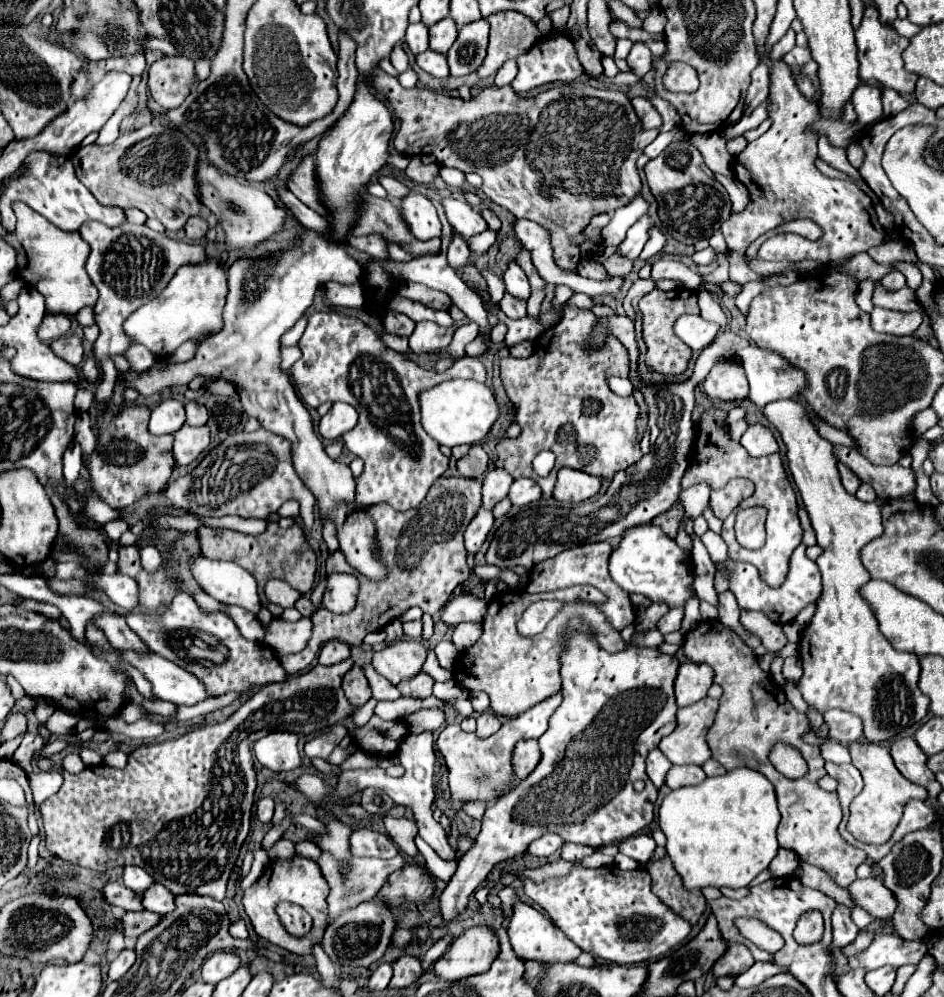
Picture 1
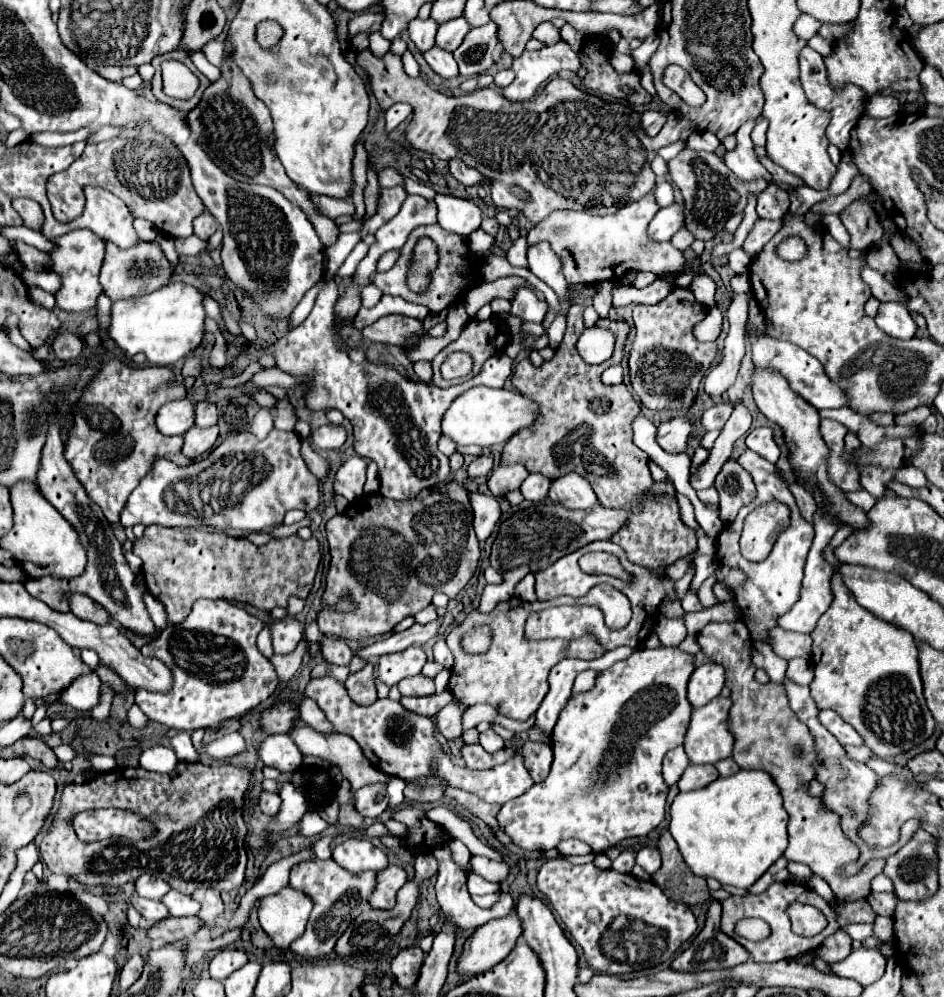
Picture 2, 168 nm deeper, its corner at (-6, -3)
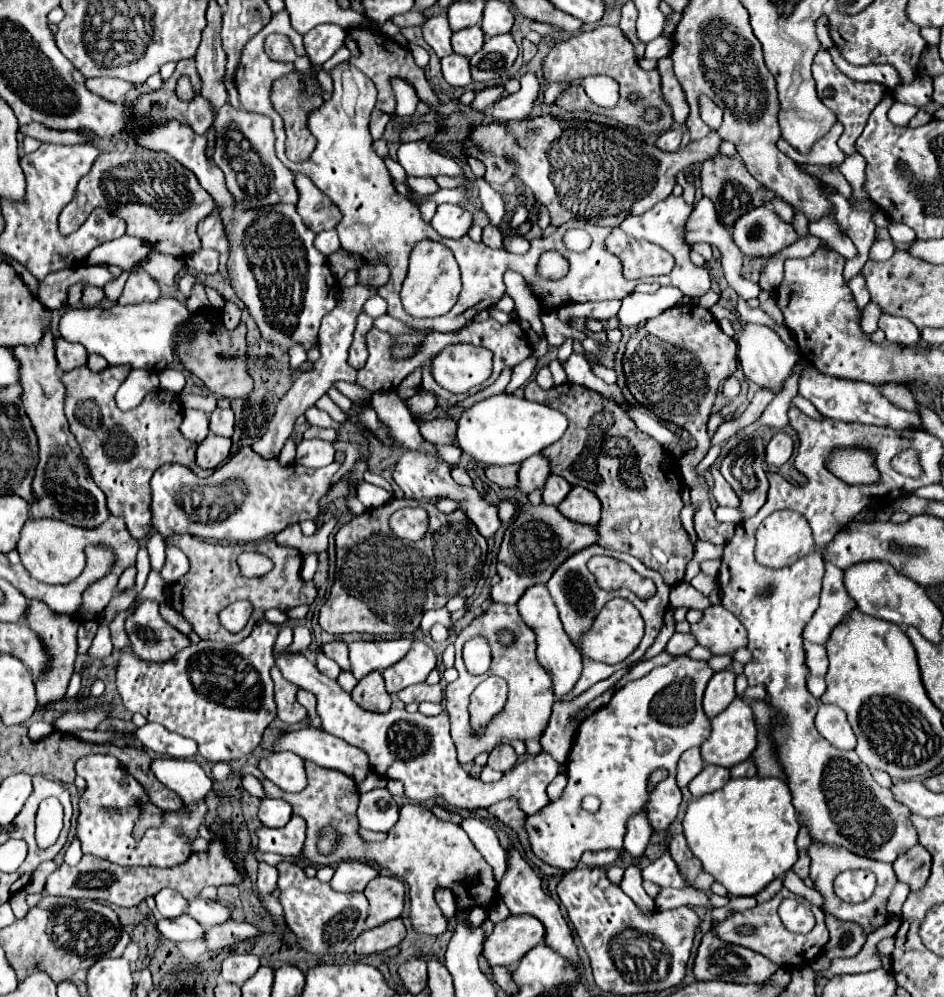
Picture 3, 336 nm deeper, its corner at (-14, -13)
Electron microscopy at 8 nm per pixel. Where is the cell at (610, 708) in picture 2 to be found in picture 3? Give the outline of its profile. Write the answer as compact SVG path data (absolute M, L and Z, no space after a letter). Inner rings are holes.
M690 656L674 658L666 666L654 668L644 678L628 682L622 690L618 690L612 696L612 700L604 708L592 712L578 726L578 734L574 736L574 746L568 754L568 764L566 764L568 786L562 798L556 802L550 802L542 812L528 816L526 820L526 830L530 836L532 852L542 862L568 872L578 866L580 856L588 850L608 850L608 848L622 850L622 840L626 834L626 820L642 808L648 812L648 820L656 832L668 830L682 802L682 794L676 784L676 764L688 748L702 746L702 742L710 734L710 718L702 710L702 694L712 674L714 674L712 668L704 660L694 660ZM656 768L666 768L670 776L664 782L660 782L660 786L654 792L648 792L646 788L648 776ZM588 794L600 800L600 810L594 814L584 812L580 808L580 800Z

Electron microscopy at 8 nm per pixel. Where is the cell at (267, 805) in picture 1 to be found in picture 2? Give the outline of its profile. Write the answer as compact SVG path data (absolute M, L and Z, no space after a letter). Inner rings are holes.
M262 792L260 794L260 810L266 814L266 816L276 816L276 812L280 810L280 796L278 794L272 794L272 792Z

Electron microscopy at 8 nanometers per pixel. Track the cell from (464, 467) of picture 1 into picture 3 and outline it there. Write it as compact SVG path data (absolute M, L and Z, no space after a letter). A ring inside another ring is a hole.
M512 464L512 466L488 466L486 468L486 476L492 484L498 484L502 488L516 488L516 470L520 468L520 464Z

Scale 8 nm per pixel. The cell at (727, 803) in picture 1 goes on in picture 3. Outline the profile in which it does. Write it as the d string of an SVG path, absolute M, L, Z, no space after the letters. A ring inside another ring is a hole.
M730 778L730 782L726 782L724 788L694 798L688 804L682 824L688 846L700 858L702 868L708 874L712 874L712 878L720 882L730 894L736 896L758 894L766 884L782 876L798 860L796 836L800 824L796 820L796 810L792 806L792 794L782 778Z

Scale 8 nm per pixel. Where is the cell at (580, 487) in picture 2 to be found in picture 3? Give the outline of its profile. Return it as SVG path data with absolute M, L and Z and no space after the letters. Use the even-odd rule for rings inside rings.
M574 486L570 494L562 500L558 510L562 516L578 524L596 526L600 522L600 500L582 486Z

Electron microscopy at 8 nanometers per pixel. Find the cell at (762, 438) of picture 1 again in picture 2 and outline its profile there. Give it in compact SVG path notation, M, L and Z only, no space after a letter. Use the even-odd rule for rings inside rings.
M754 428L748 436L746 436L746 446L750 450L754 450L756 454L760 454L762 458L766 458L768 462L776 464L780 458L780 448L774 442L772 430L770 428Z

